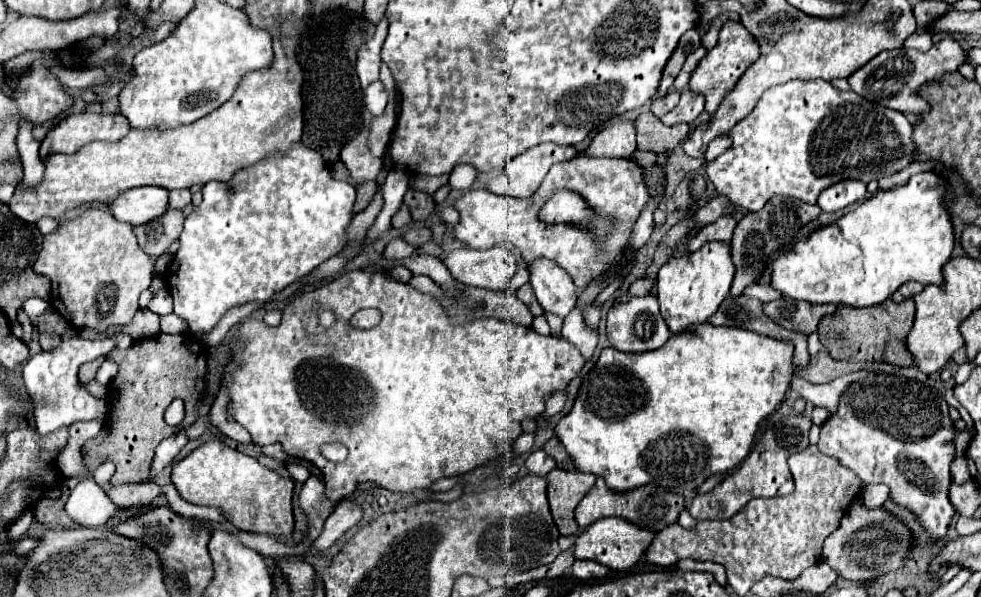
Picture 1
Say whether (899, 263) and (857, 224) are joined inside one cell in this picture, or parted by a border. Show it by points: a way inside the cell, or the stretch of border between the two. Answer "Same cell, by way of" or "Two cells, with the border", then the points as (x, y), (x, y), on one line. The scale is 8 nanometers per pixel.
Same cell, by way of (885, 235)

